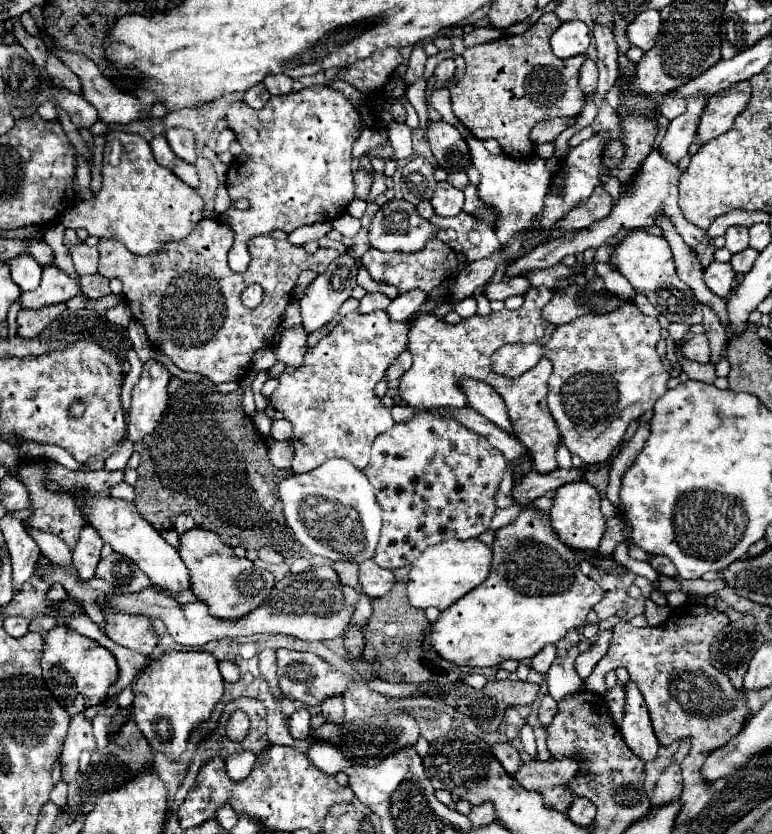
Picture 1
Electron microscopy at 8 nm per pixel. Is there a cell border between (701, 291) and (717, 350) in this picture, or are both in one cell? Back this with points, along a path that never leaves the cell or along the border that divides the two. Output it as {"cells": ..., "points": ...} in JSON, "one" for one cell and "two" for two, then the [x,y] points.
{"cells":"two","points":[[703,304],[709,305],[720,316],[720,321],[723,323],[723,326],[728,329]]}

